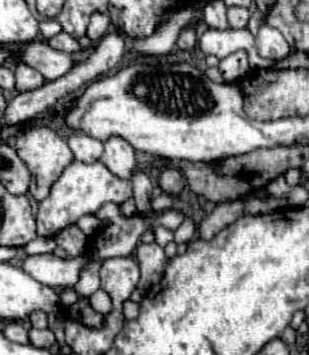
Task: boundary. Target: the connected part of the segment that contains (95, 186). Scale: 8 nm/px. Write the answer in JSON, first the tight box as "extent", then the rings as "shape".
{"extent":[37,160,133,238],"shape":[[[73,160],[61,176],[55,180],[49,196],[39,202],[39,212],[37,212],[37,234],[45,238],[53,238],[59,234],[63,228],[75,224],[83,214],[95,214],[101,204],[105,202],[115,202],[123,204],[127,198],[133,196],[133,186],[129,180],[123,180],[115,174],[109,172],[109,168],[103,162],[93,162],[85,164],[79,160]]]}

